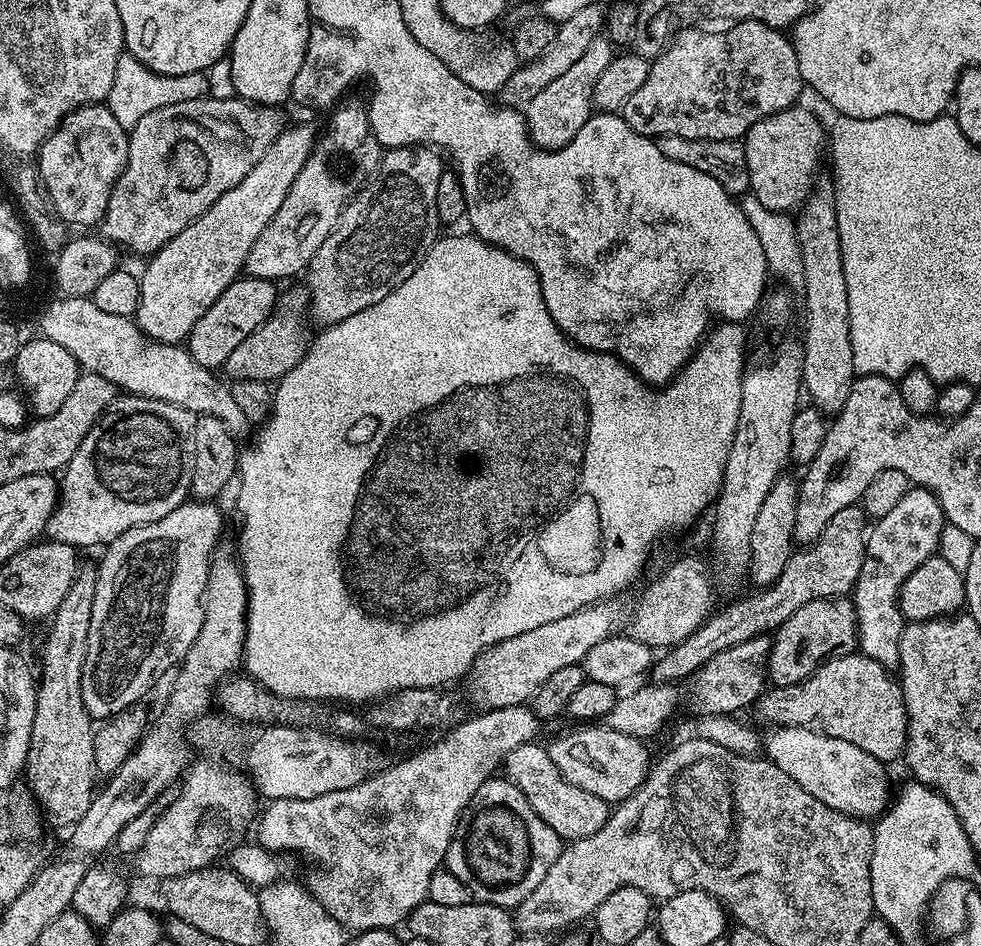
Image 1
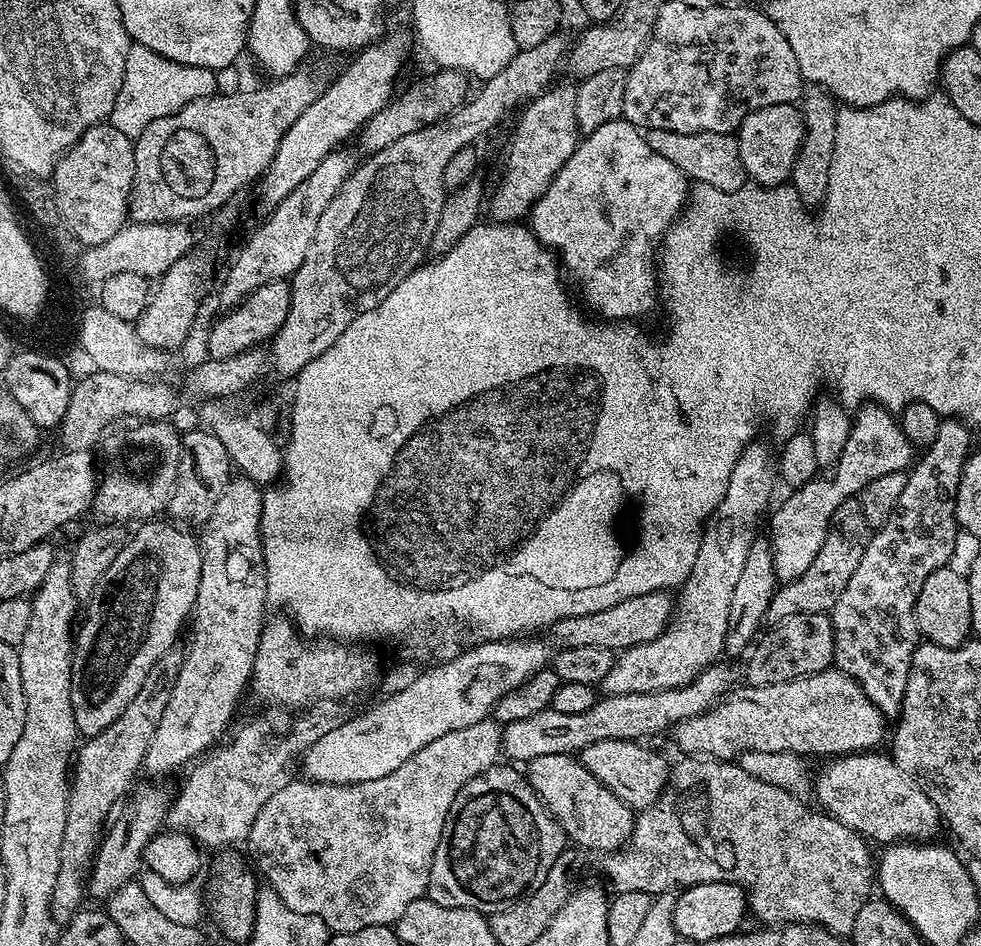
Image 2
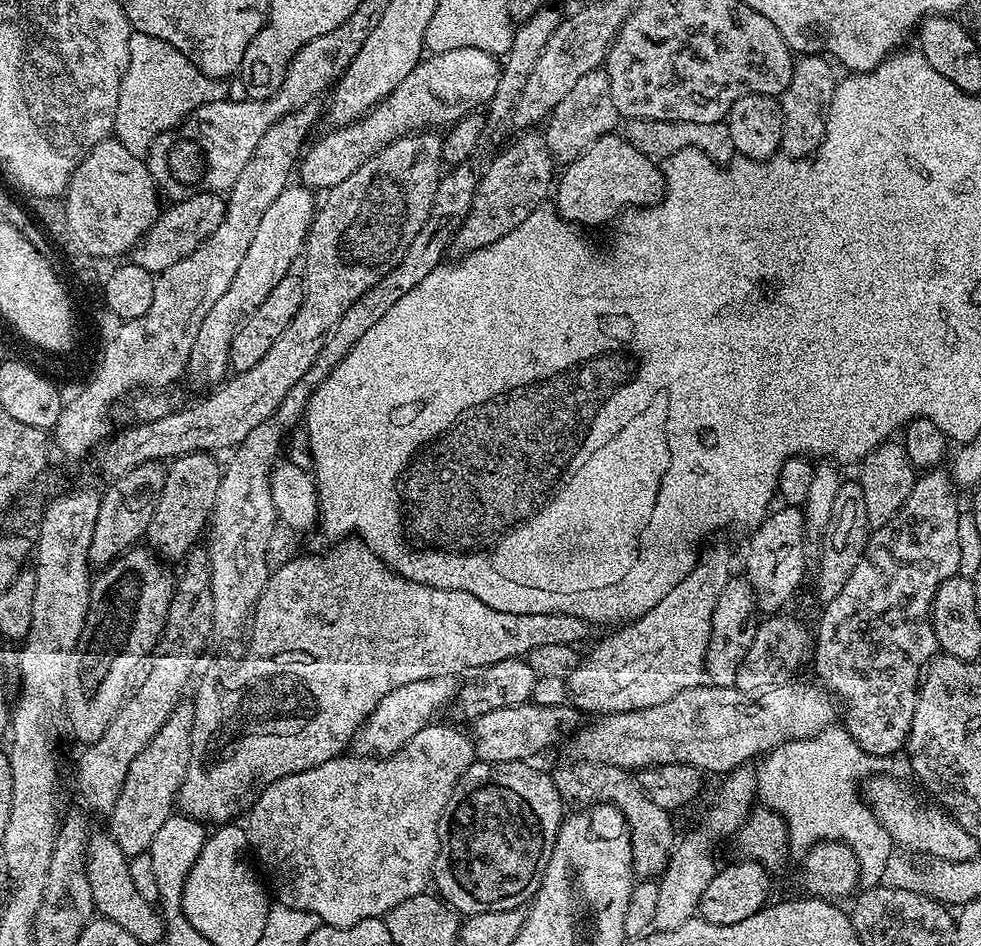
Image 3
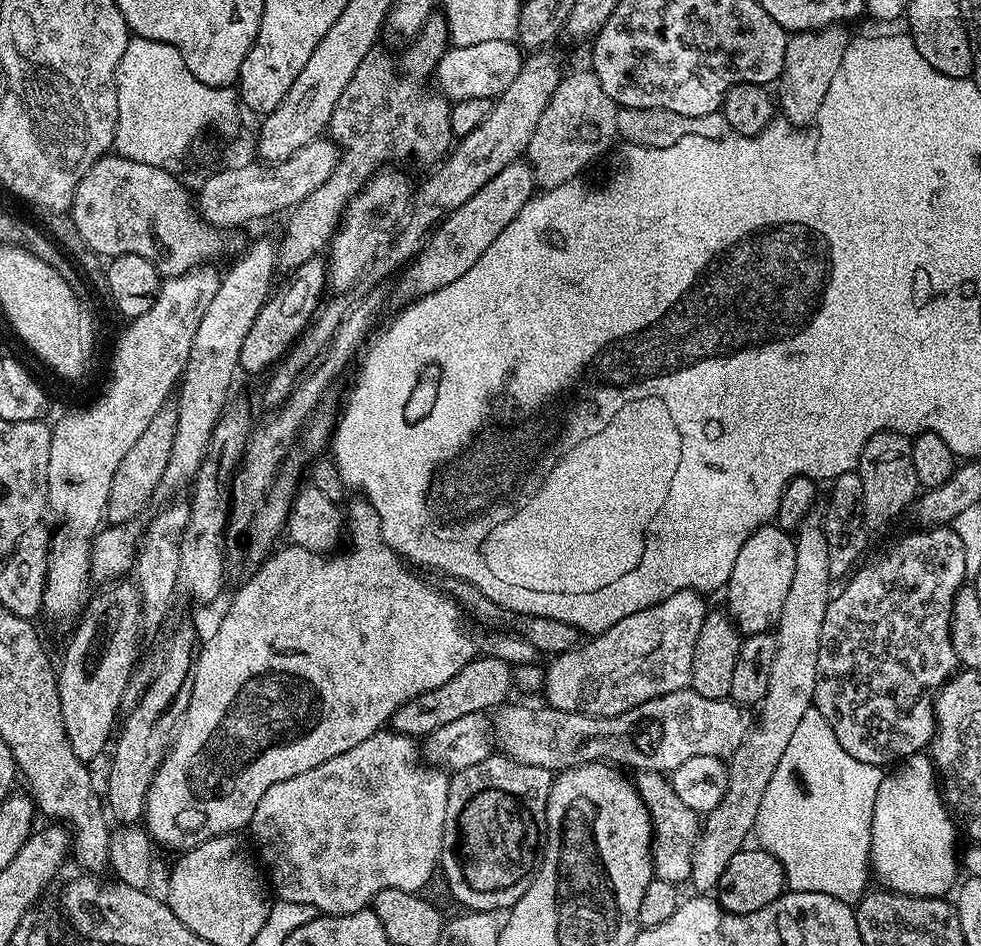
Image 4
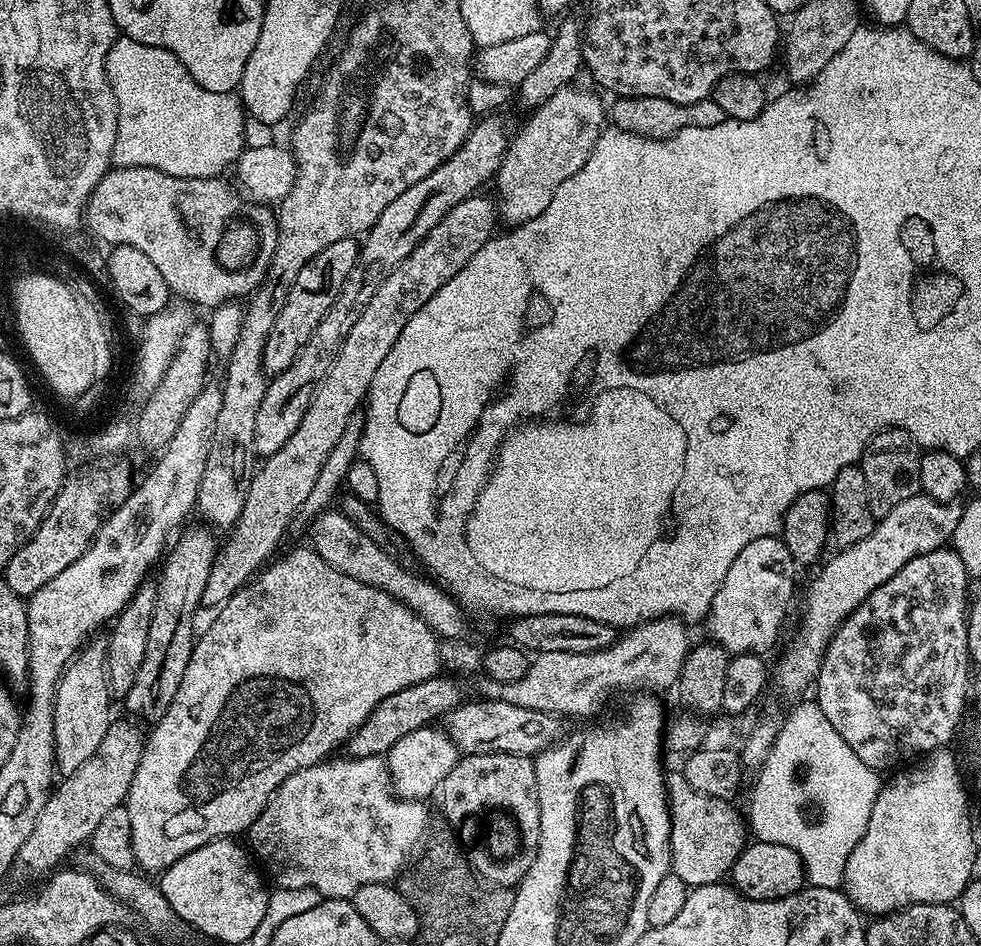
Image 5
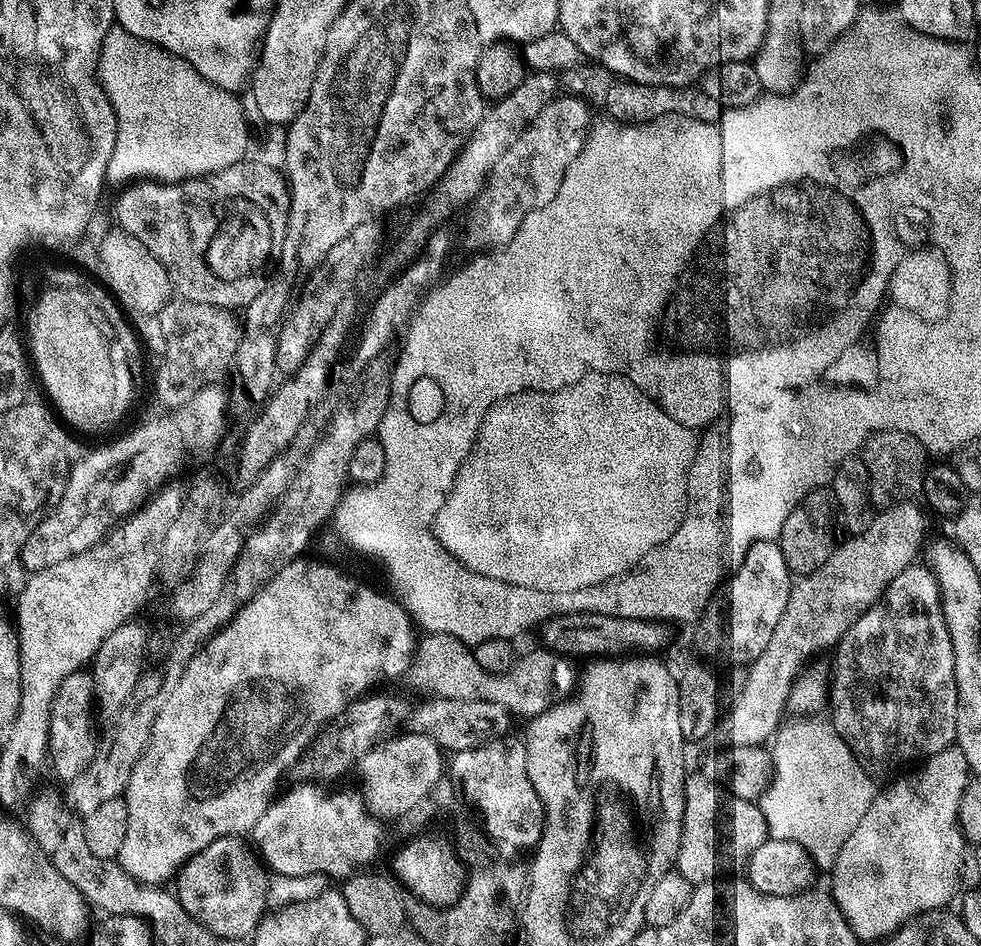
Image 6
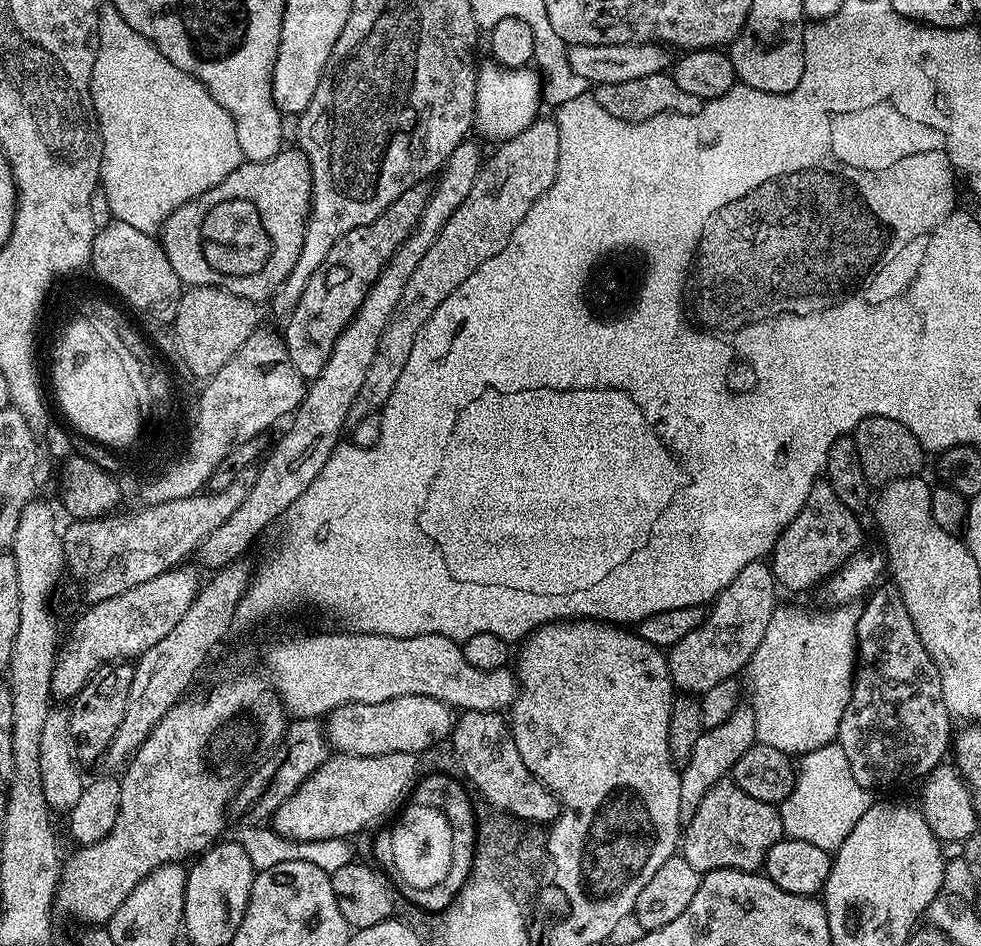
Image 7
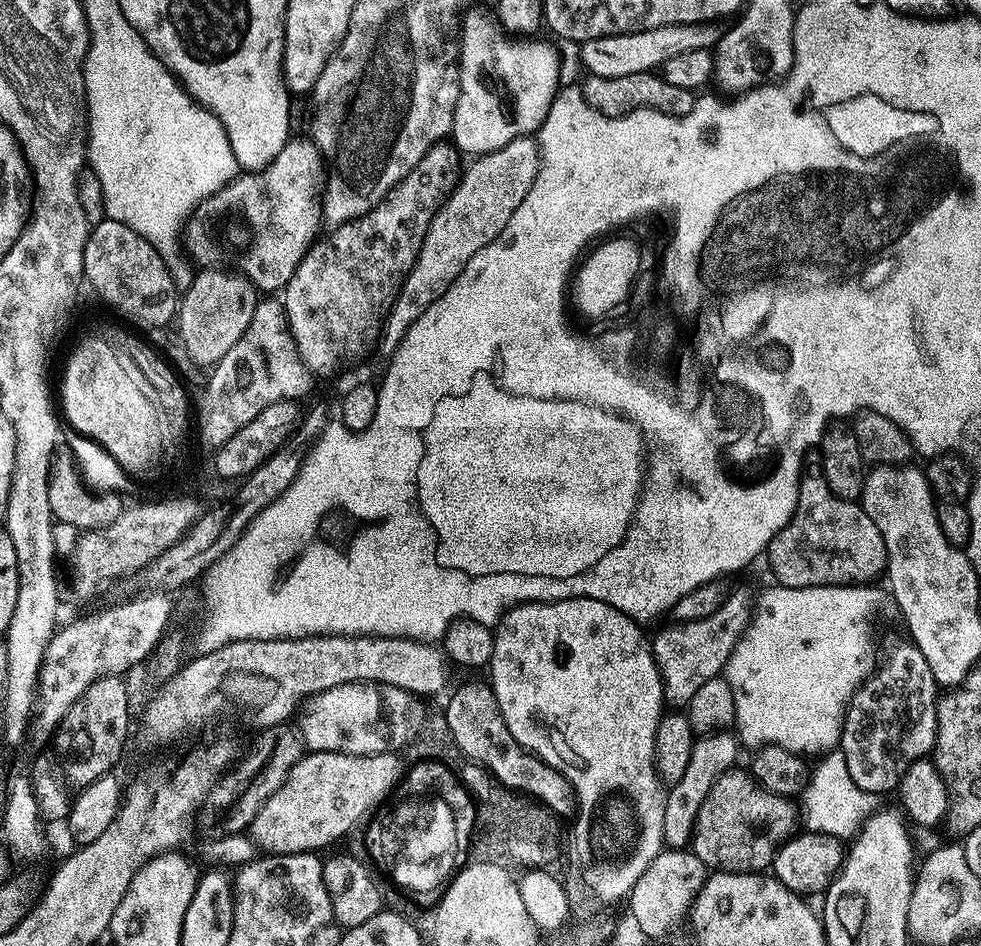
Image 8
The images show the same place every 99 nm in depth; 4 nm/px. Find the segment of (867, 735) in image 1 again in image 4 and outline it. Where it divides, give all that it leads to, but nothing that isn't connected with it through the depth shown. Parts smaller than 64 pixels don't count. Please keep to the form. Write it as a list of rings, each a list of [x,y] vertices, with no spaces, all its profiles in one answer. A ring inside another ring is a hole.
[[[691,687],[650,698],[650,702],[617,716],[587,716],[585,712],[512,703],[505,703],[495,713],[496,720],[494,716],[494,740],[499,751],[526,766],[542,766],[542,770],[553,774],[583,764],[603,763],[671,774],[682,762],[698,758],[698,754],[731,757],[750,731],[750,720],[748,724],[744,713],[747,711],[735,700],[702,698]]]

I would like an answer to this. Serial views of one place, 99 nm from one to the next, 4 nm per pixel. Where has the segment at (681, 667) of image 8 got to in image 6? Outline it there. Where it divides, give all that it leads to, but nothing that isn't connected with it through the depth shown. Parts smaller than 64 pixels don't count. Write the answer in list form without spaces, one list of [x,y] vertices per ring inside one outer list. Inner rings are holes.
[[[754,542],[746,550],[744,561],[725,579],[704,609],[696,632],[697,650],[708,660],[733,660],[736,666],[756,660],[778,627],[778,618],[786,610],[786,598],[790,598],[793,583],[794,577],[786,566],[786,558],[782,558],[779,543]]]

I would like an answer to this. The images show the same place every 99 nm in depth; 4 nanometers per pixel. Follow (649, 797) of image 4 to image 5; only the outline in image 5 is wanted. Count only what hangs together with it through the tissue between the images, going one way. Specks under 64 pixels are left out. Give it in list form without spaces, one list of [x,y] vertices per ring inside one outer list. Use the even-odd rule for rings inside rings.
[[[680,770],[665,775],[664,790],[668,793],[668,813],[672,819],[671,875],[682,878],[682,882],[692,888],[721,883],[731,873],[738,854],[746,846],[746,820],[741,809],[739,812],[735,803],[694,790]]]

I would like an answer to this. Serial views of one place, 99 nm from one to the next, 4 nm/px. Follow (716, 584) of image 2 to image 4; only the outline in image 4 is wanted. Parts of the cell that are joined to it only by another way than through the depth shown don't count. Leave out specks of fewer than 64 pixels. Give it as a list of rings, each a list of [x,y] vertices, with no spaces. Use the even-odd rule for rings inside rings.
[[[691,588],[682,590],[678,594],[670,594],[661,604],[650,606],[646,610],[638,610],[638,614],[630,614],[630,618],[622,618],[622,622],[614,622],[610,630],[593,635],[589,644],[581,643],[579,647],[571,652],[562,652],[547,665],[544,673],[544,686],[542,696],[545,696],[547,707],[566,710],[567,712],[585,712],[587,716],[617,716],[642,702],[650,702],[650,698],[658,698],[662,694],[677,692],[689,687],[692,683],[692,667],[694,666],[694,645],[698,642],[698,630],[702,630],[702,622],[708,617],[709,605],[704,605],[705,597],[701,593],[692,591]]]

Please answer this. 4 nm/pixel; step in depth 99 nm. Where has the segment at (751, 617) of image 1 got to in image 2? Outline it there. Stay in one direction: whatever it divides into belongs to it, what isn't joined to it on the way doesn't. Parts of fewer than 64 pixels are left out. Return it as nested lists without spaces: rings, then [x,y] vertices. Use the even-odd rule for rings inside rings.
[[[853,498],[842,502],[842,506],[834,510],[828,533],[822,542],[822,550],[818,550],[818,558],[810,562],[806,574],[781,583],[777,587],[768,607],[767,623],[774,625],[782,618],[790,618],[794,614],[831,613],[838,598],[842,598],[842,590],[846,590],[854,570],[858,570],[858,562],[862,562],[862,554],[869,539],[870,529],[866,522],[866,514],[862,514],[859,499]]]

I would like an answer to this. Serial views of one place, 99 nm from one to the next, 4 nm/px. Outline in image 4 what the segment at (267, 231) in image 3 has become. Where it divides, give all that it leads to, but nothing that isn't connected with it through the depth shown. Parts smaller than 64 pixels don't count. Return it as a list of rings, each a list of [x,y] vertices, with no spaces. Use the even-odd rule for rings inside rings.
[[[256,240],[237,258],[236,265],[221,275],[218,294],[214,294],[210,306],[206,306],[206,314],[202,314],[202,322],[198,322],[198,330],[190,342],[190,358],[184,367],[184,375],[180,377],[177,400],[174,400],[178,422],[170,462],[166,462],[166,474],[162,474],[159,486],[161,493],[176,492],[184,483],[185,487],[200,469],[212,431],[229,403],[228,391],[232,388],[232,379],[238,376],[242,342],[250,326],[254,326],[258,310],[262,310],[268,301],[276,272],[277,245],[268,240]]]

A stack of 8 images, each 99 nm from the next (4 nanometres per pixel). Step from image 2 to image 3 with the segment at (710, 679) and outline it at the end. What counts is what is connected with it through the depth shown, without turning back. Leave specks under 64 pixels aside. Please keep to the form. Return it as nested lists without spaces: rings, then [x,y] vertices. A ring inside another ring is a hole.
[[[534,703],[519,704],[502,710],[490,710],[474,722],[474,747],[476,760],[486,764],[501,764],[515,760],[531,761],[532,756],[552,748],[581,727],[582,713],[571,706],[538,706]]]

